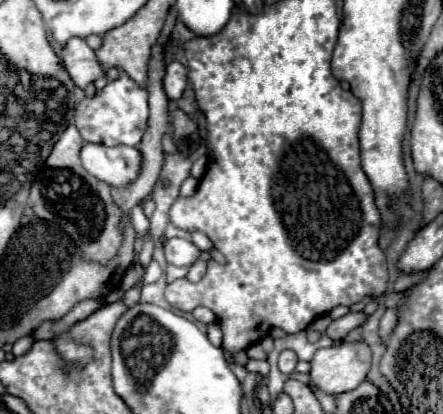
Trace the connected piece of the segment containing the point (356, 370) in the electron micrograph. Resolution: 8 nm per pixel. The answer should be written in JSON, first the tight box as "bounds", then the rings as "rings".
{"bounds":[311,340,371,396],"rings":[[[357,340],[357,342],[341,342],[339,346],[329,346],[329,348],[321,348],[315,352],[313,360],[311,360],[311,382],[321,388],[323,392],[335,396],[335,394],[341,394],[341,392],[349,392],[353,388],[357,388],[367,372],[369,372],[369,366],[371,366],[371,348],[363,342],[363,340]]]}

